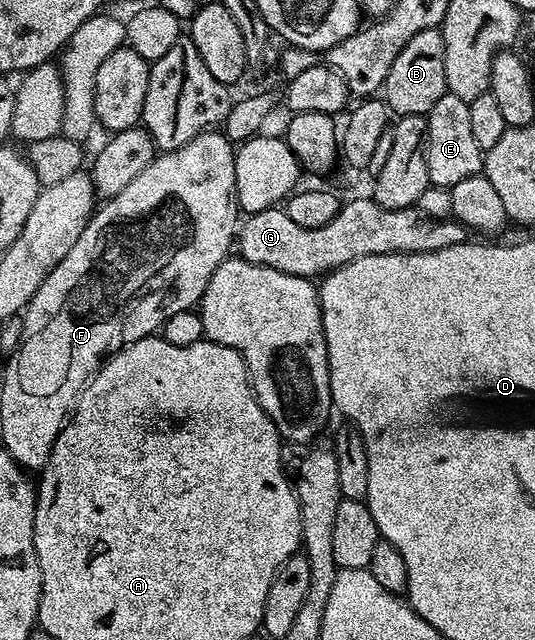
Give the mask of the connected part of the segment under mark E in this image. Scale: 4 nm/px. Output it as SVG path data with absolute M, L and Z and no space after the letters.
M447 92L436 100L436 104L426 115L428 136L426 137L426 163L428 176L432 186L447 188L460 184L460 180L468 180L468 176L476 176L484 170L484 151L478 147L472 137L472 124L468 116L470 104L460 100L460 96Z

